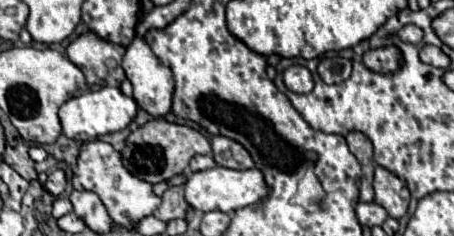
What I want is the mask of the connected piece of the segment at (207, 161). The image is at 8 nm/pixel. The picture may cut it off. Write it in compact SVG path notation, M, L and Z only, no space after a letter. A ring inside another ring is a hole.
M195 155L193 159L191 159L191 171L195 173L195 171L203 171L203 169L211 169L215 165L215 161L213 161L213 157L211 155Z

